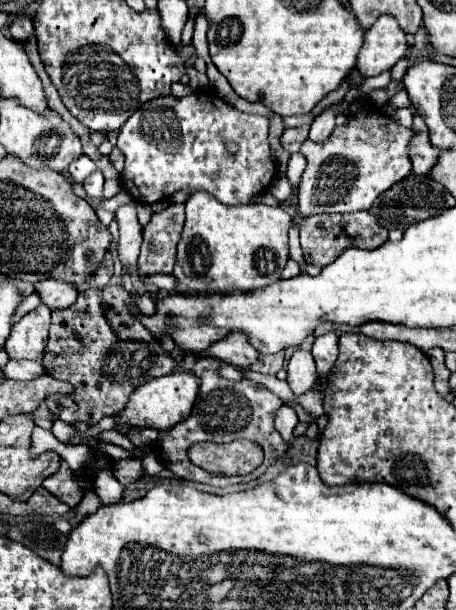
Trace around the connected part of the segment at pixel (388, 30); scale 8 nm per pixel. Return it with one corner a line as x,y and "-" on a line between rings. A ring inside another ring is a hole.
379,16
377,22
365,32
365,42
359,50
357,70
365,76
377,76
391,70
407,52
405,32
393,16

